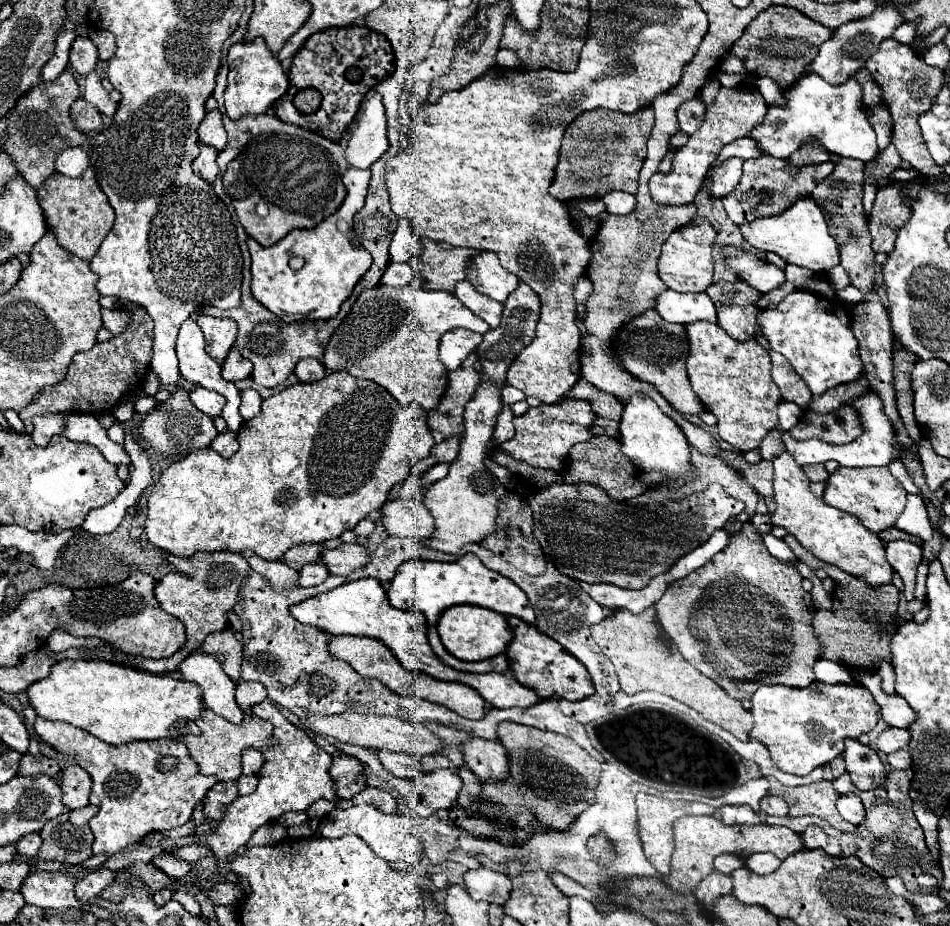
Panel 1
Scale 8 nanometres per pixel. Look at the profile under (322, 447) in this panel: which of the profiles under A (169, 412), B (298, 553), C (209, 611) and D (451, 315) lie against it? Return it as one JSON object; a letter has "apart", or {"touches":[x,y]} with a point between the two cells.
{"A":{"touches":[190,453]},"B":{"touches":[299,544]},"C":{"touches":[203,552]},"D":{"touches":[371,380]}}

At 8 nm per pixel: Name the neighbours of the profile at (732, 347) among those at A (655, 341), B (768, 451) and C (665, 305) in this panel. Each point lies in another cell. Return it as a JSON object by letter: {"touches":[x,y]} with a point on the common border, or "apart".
{"A":{"touches":[687,371]},"B":{"touches":[764,437]},"C":{"touches":[701,320]}}

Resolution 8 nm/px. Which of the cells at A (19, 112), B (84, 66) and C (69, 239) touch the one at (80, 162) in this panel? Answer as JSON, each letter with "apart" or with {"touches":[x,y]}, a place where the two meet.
{"A":{"touches":[60,153]},"B":"apart","C":{"touches":[72,177]}}

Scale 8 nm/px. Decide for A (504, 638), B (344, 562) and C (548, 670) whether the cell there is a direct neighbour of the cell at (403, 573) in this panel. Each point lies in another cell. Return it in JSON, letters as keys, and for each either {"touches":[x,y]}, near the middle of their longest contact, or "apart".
{"A":{"touches":[444,645]},"B":"apart","C":{"touches":[521,619]}}

